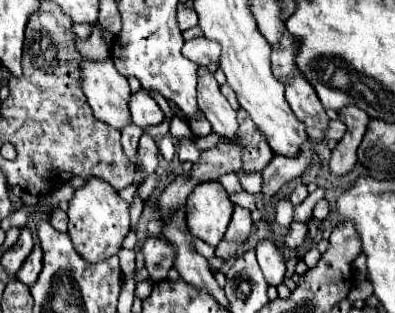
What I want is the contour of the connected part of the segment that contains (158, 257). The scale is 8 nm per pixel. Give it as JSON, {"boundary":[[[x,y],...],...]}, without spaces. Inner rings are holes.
{"boundary":[[[150,236],[142,244],[142,254],[144,254],[144,266],[150,274],[152,282],[166,280],[168,270],[172,268],[174,262],[174,248],[168,240],[158,240],[156,236]]]}

